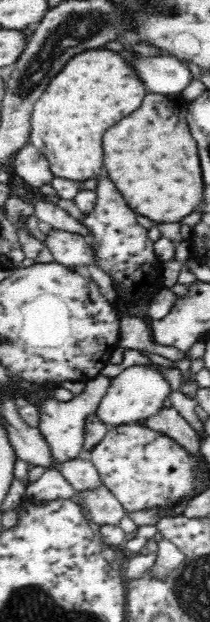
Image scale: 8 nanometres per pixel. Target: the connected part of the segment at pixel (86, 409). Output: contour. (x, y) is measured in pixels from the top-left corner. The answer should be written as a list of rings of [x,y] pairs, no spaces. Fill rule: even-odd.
[[[99,375],[95,379],[85,383],[85,387],[81,393],[73,399],[67,401],[61,400],[44,400],[37,402],[41,406],[39,416],[41,416],[40,427],[41,434],[47,439],[53,456],[60,462],[71,462],[73,459],[85,457],[85,439],[87,419],[89,415],[97,413],[97,407],[101,403],[101,396],[108,390],[110,384],[109,377]]]

